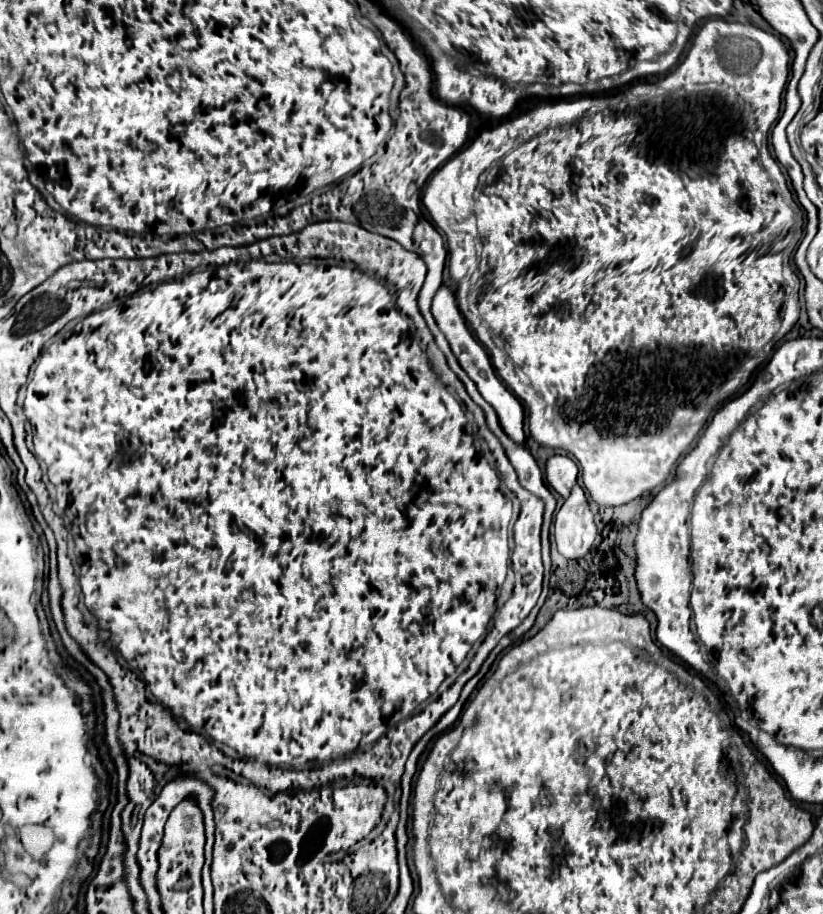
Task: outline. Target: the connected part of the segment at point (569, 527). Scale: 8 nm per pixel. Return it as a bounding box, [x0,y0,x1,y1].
[554,485,596,559]

